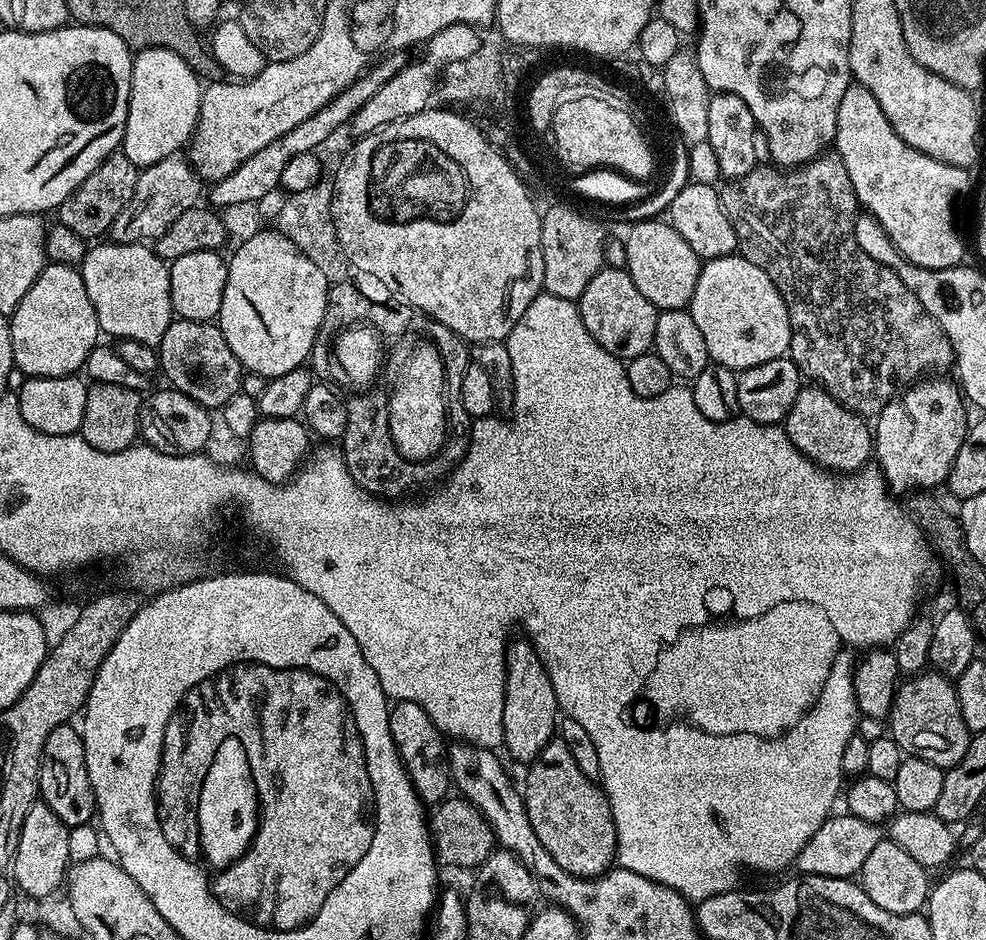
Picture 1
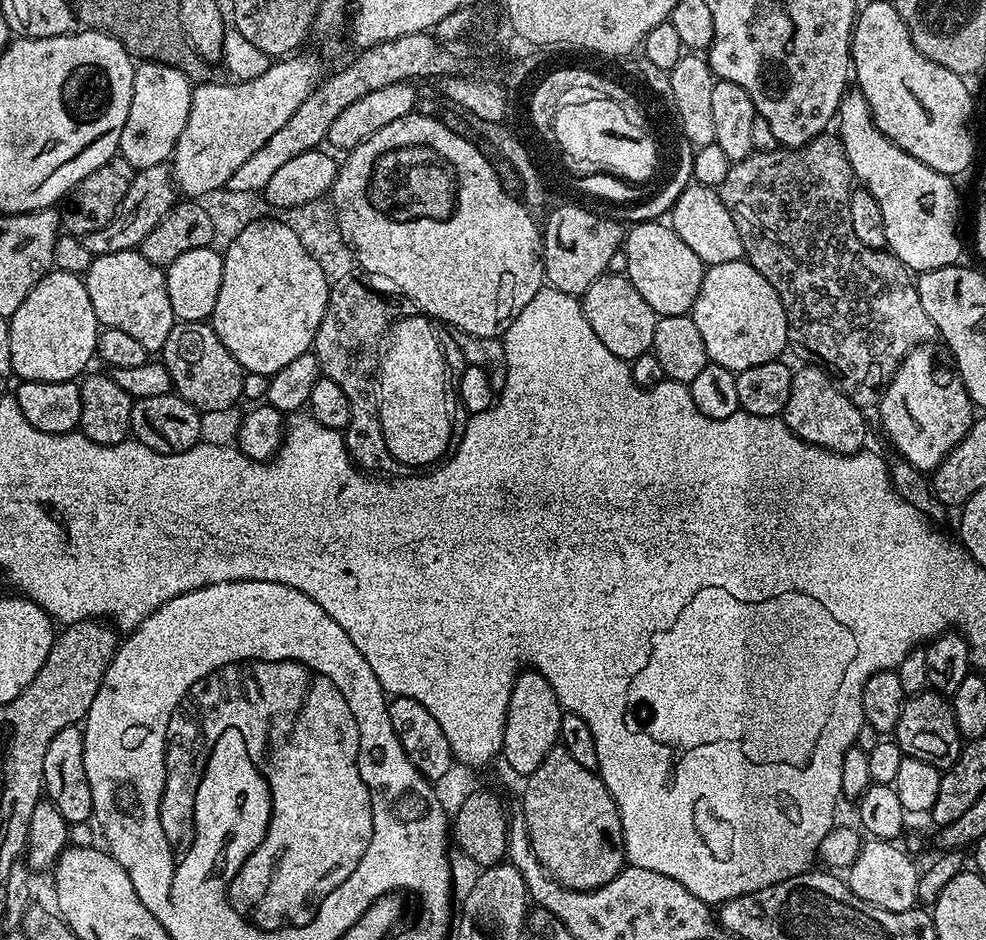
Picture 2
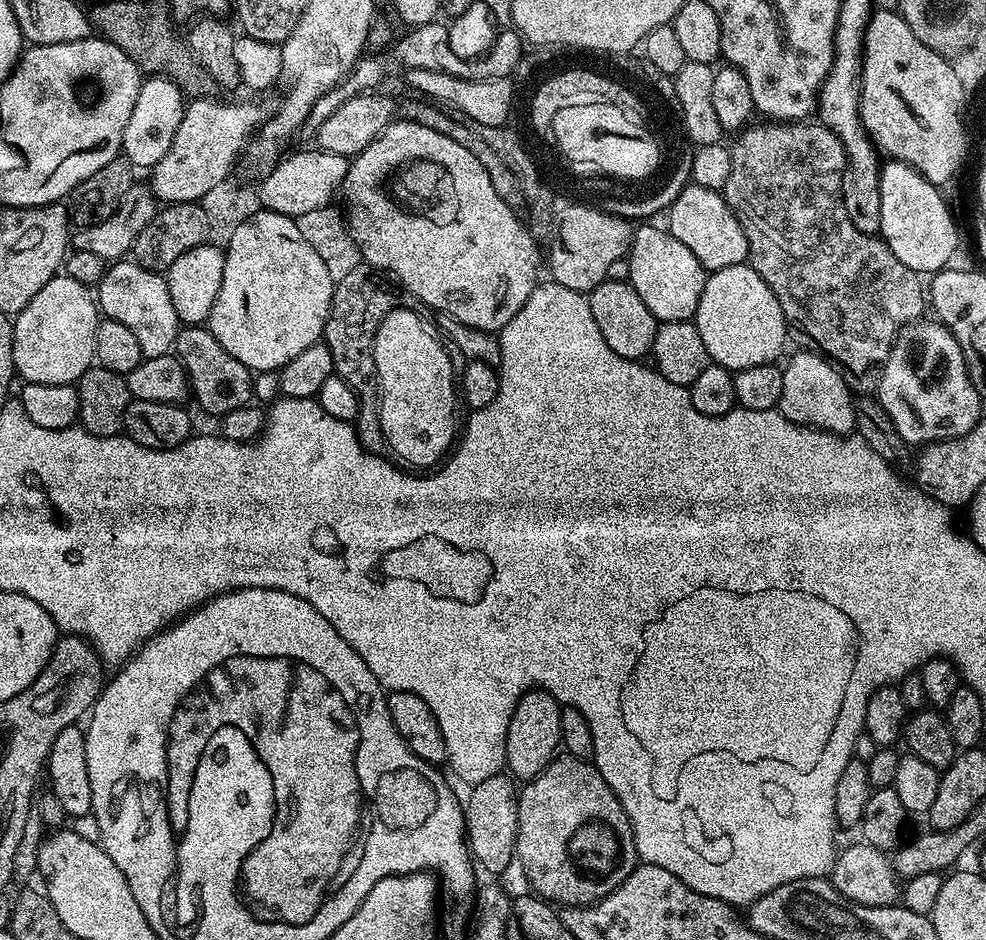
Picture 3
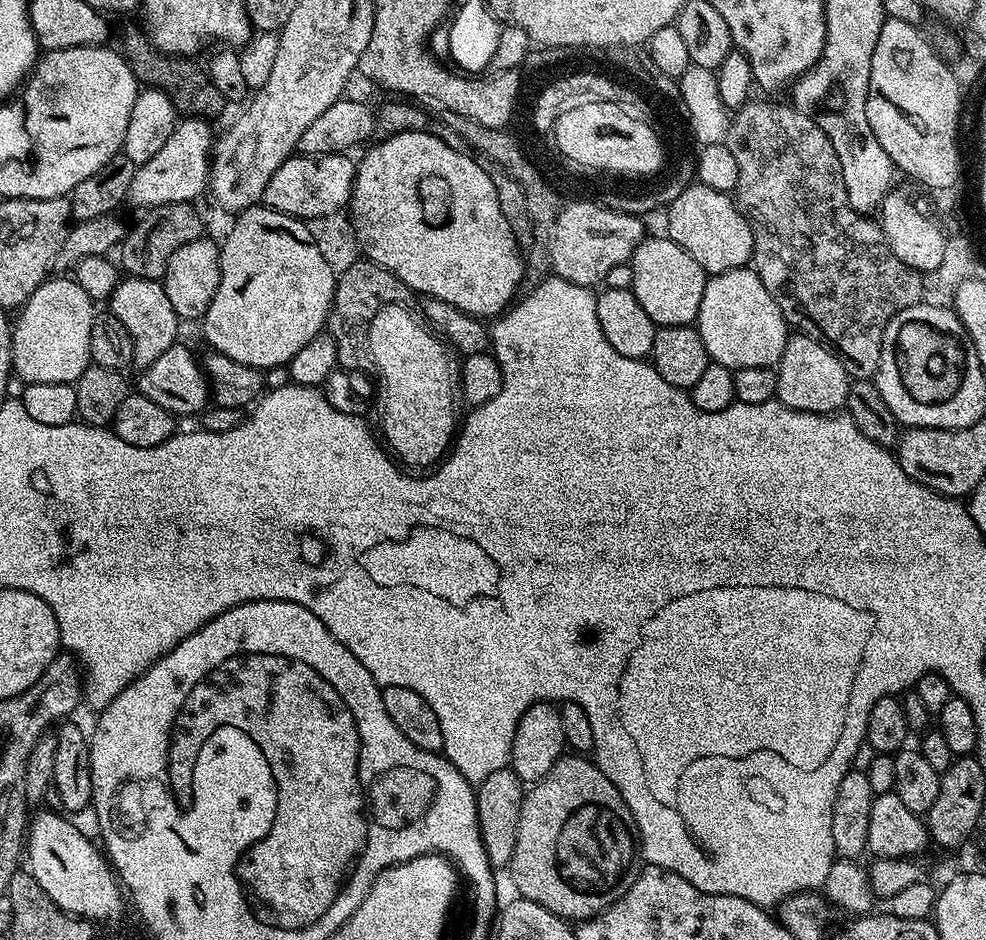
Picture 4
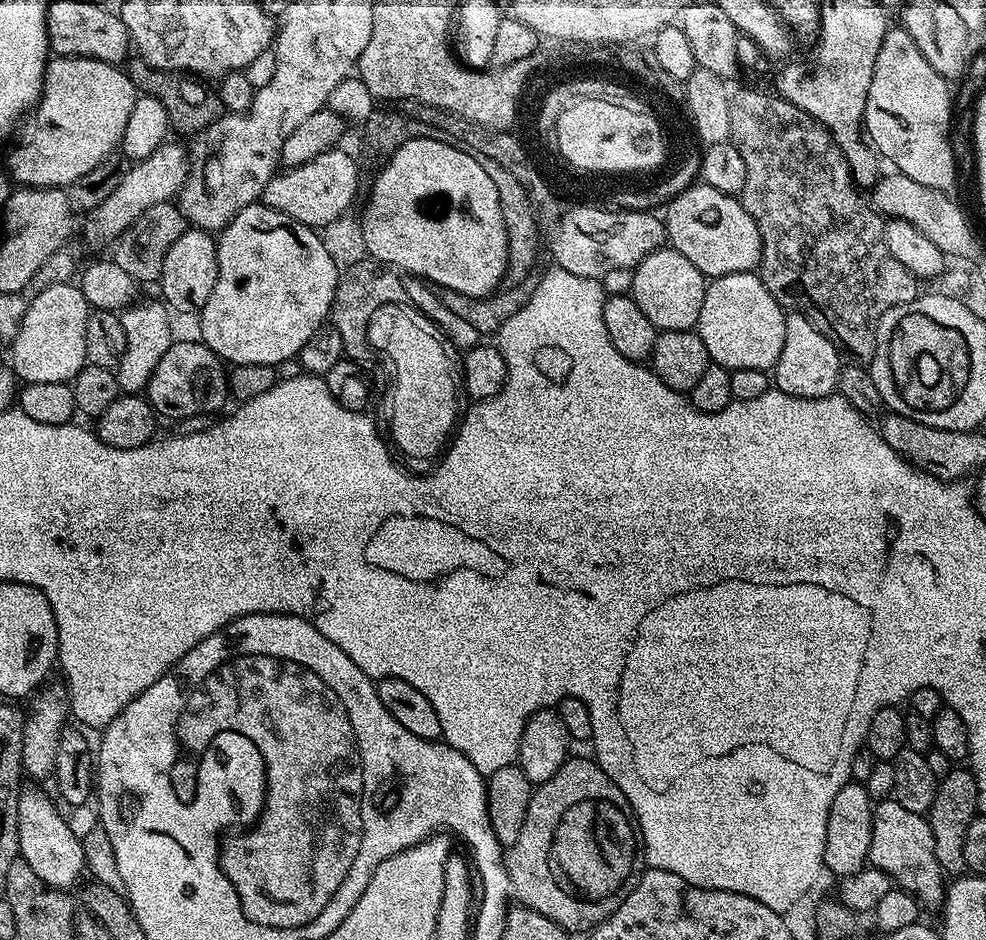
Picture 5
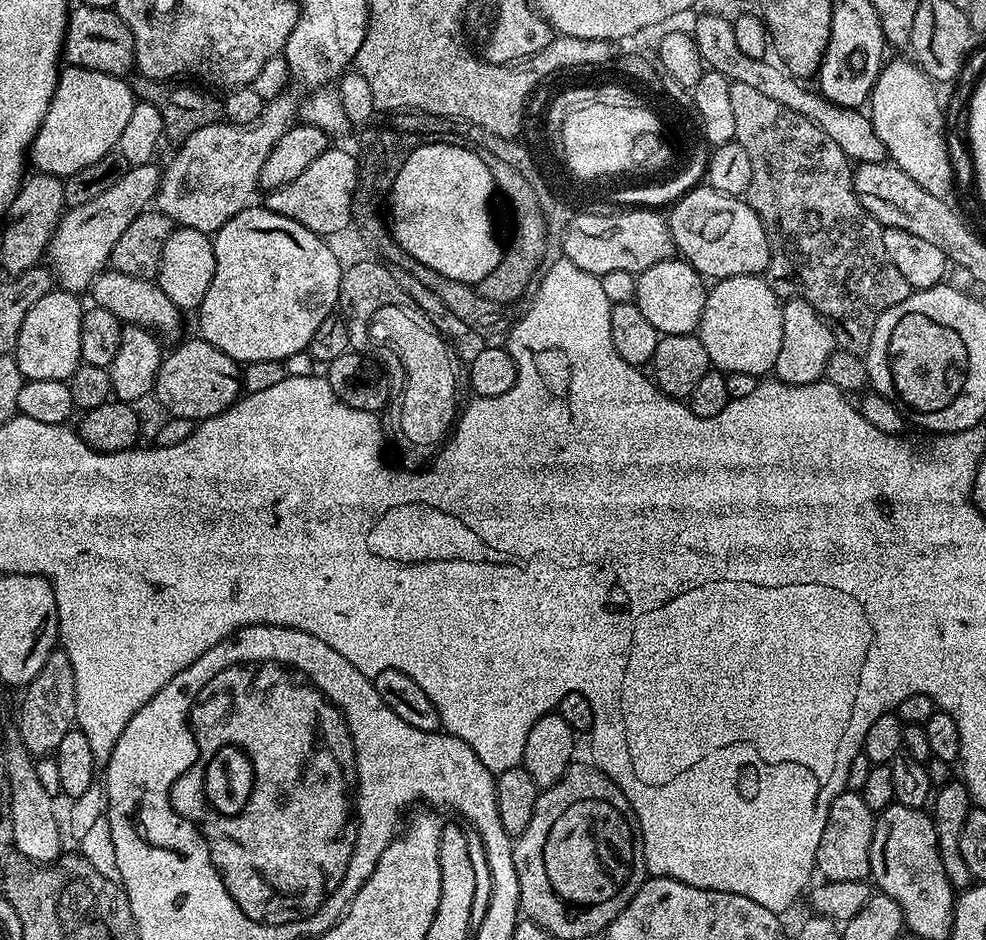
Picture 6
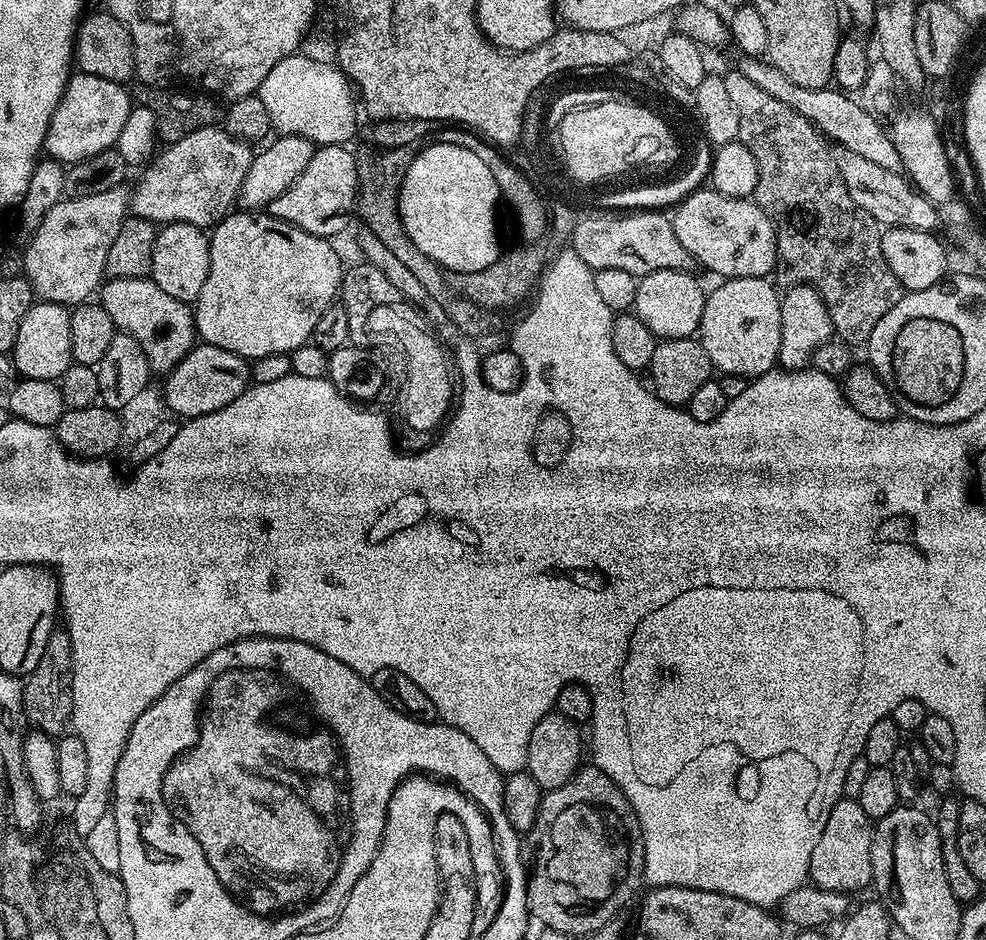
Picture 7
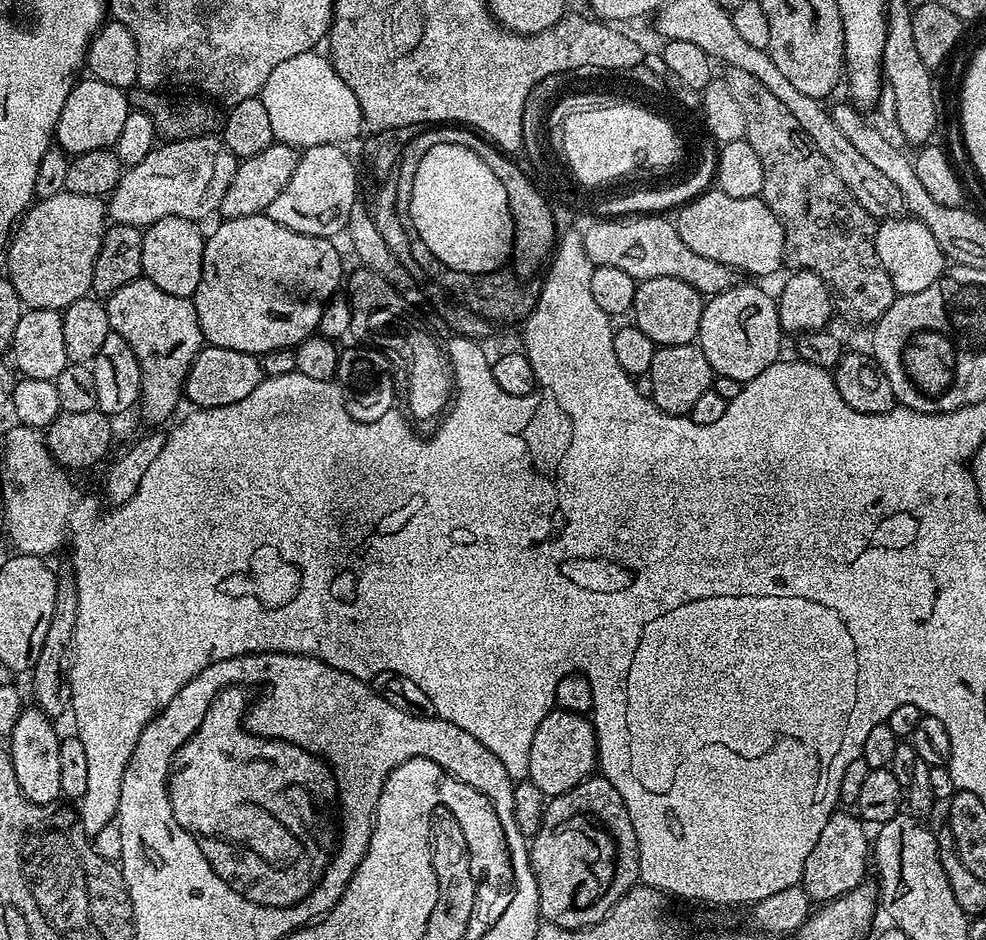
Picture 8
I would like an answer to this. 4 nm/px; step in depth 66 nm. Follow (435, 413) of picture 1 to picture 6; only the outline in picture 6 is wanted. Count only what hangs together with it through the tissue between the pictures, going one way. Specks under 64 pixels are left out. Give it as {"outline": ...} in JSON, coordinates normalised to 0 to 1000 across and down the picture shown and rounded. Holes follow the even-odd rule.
{"outline":[[[386,326],[371,350],[385,366],[395,366],[410,390],[410,422],[406,426],[406,460],[418,472],[442,472],[455,463],[465,443],[462,383],[453,361],[447,357],[421,326]]]}

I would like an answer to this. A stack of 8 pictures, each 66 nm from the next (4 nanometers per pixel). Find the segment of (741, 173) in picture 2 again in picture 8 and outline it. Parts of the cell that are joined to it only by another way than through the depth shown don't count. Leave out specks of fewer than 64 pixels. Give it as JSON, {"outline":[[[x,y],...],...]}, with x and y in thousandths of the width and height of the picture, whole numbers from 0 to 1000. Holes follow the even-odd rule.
{"outline":[[[735,71],[732,83],[736,91],[740,91],[742,101],[753,116],[753,126],[757,126],[755,148],[765,155],[769,168],[773,171],[773,202],[771,209],[781,219],[783,227],[795,246],[795,271],[798,280],[804,286],[825,289],[838,300],[848,320],[847,331],[852,332],[860,340],[868,345],[887,346],[899,330],[910,317],[907,300],[903,300],[903,291],[890,279],[888,269],[888,239],[889,235],[882,227],[874,221],[863,209],[862,202],[846,183],[846,178],[830,162],[826,151],[816,145],[808,127],[805,126],[797,113],[784,100],[777,96],[777,91],[755,74]]]}

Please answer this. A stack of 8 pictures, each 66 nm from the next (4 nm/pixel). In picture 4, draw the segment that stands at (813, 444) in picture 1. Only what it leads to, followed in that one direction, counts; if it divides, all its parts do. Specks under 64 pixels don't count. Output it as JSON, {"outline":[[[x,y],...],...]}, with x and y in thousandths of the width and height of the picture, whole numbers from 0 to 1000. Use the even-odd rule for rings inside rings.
{"outline":[[[814,355],[800,356],[797,372],[787,391],[786,424],[805,436],[848,440],[860,429],[861,407],[855,382],[835,361]]]}

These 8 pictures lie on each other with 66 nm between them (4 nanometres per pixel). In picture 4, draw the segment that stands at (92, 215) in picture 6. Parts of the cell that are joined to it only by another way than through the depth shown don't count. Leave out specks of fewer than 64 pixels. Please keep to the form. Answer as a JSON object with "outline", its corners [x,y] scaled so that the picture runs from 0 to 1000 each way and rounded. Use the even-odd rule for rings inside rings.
{"outline":[[[207,126],[184,127],[176,143],[168,147],[164,160],[160,160],[152,172],[139,178],[136,194],[132,194],[130,213],[138,216],[142,223],[149,223],[165,217],[189,217],[209,204],[217,152],[217,139],[211,132],[214,131]]]}

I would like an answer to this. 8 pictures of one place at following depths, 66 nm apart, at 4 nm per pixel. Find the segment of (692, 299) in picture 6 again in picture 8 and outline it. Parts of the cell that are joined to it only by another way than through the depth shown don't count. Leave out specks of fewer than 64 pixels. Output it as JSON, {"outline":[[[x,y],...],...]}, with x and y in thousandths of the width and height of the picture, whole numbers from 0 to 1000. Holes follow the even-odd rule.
{"outline":[[[659,296],[646,301],[640,335],[645,348],[665,367],[688,368],[703,365],[709,359],[715,322],[715,316],[704,304],[688,300],[688,296]]]}

